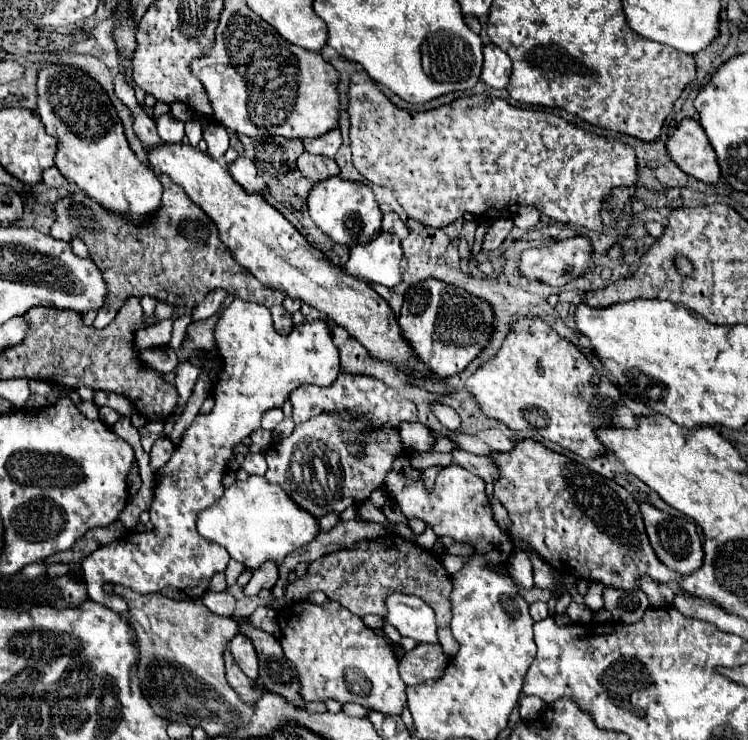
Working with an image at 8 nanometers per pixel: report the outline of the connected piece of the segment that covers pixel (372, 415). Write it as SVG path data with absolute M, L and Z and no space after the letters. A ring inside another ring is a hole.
M341 373L339 379L329 385L329 387L319 387L319 385L303 385L291 393L291 403L293 403L293 421L295 425L309 421L311 417L323 413L323 411L341 411L341 409L351 409L359 415L365 415L371 419L373 427L383 427L385 423L391 423L393 427L399 427L399 421L417 421L417 409L411 401L403 399L387 387L385 383L371 379L371 377L359 377L351 373Z

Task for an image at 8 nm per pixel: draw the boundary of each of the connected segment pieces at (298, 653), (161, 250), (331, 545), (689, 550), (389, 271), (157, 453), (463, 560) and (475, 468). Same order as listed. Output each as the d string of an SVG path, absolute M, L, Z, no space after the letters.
M309 601L287 603L279 615L281 647L297 667L305 701L335 699L359 703L383 715L401 715L407 707L405 685L397 671L397 657L385 639L377 637L359 617L335 601L313 605Z
M159 175L159 181L163 185L163 199L149 225L133 225L105 207L99 209L97 201L81 191L61 197L55 203L55 223L51 227L51 235L67 243L73 237L79 237L87 245L89 255L97 263L109 289L105 305L95 317L95 327L105 329L129 295L151 295L173 307L195 309L207 293L223 289L227 295L265 305L273 315L275 331L279 335L289 335L293 321L291 313L283 307L283 293L267 289L267 285L257 281L251 271L235 263L235 259L227 253L227 247L219 241L213 221L201 213L193 201L189 201L177 183L173 183L167 175Z
M341 521L341 523L337 523L331 531L321 533L321 537L317 541L307 545L307 549L303 549L303 553L293 553L287 559L287 565L283 565L283 569L279 569L277 585L271 589L273 599L279 599L279 597L285 595L287 575L295 569L297 563L313 562L321 559L323 555L345 549L345 547L353 547L361 539L373 539L373 537L379 537L379 535L383 535L383 529L373 529L373 525L367 525L367 523L359 523L359 521Z
M641 503L639 509L641 509L641 515L643 515L643 523L645 523L649 543L655 549L657 559L665 567L669 567L669 569L673 569L673 571L677 571L679 575L685 577L685 575L691 575L693 571L697 571L703 565L703 555L705 553L703 553L701 537L699 537L699 531L697 531L695 523L691 523L687 517L667 515L667 513L655 509L649 503Z
M381 231L375 239L351 249L345 273L355 275L367 283L393 287L401 281L403 249L401 239L393 233Z
M165 435L165 437L157 439L155 445L153 445L153 449L151 449L151 453L149 453L151 455L151 469L163 467L171 459L173 451L175 451L175 445L173 445L171 437Z
M449 553L445 554L442 559L442 563L445 565L445 569L450 575L454 575L460 571L469 561L467 557L454 556Z
M463 449L451 451L451 457L453 457L453 463L457 463L457 465L461 465L463 469L471 471L473 475L481 477L486 484L485 493L487 497L491 498L493 496L493 483L495 483L495 479L499 477L499 473L497 473L497 469L495 469L495 465L491 463L489 457L471 455L471 453L463 451Z

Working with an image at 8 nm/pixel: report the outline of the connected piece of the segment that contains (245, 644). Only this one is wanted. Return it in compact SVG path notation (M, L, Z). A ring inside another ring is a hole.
M241 633L241 635L233 637L229 645L231 645L231 653L243 673L251 679L256 679L259 672L259 659L255 653L253 641L249 637L243 637L243 633Z

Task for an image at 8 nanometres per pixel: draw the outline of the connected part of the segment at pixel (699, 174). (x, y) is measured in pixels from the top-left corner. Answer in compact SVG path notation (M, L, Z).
M695 119L679 121L673 135L667 139L665 149L683 173L703 183L717 183L721 179L719 165L715 165L715 151Z

